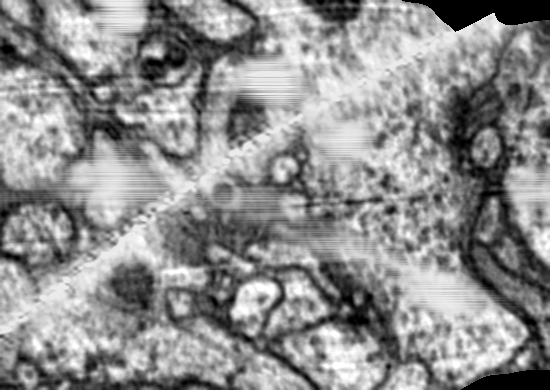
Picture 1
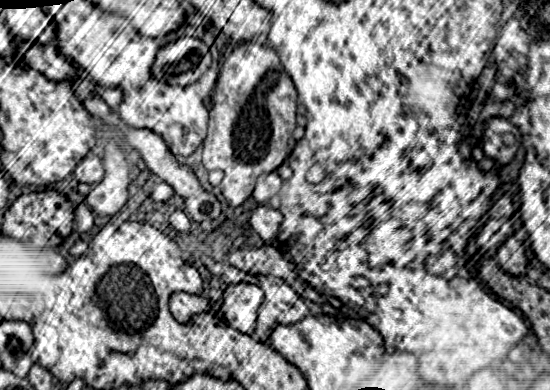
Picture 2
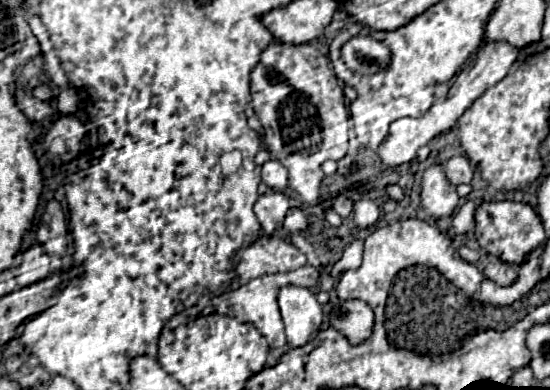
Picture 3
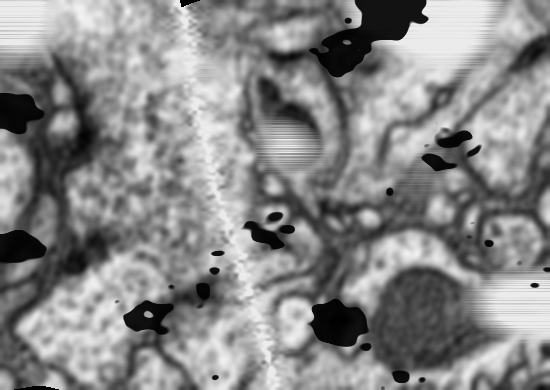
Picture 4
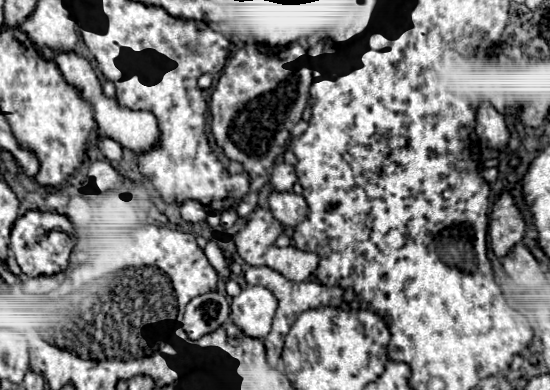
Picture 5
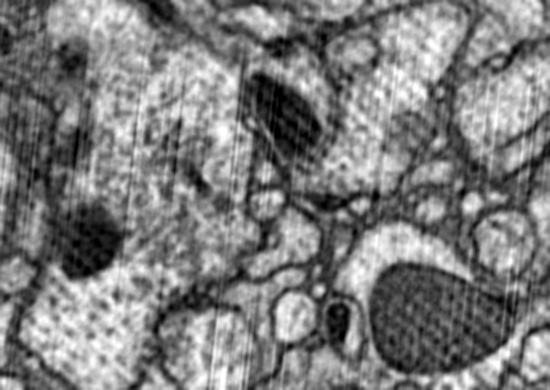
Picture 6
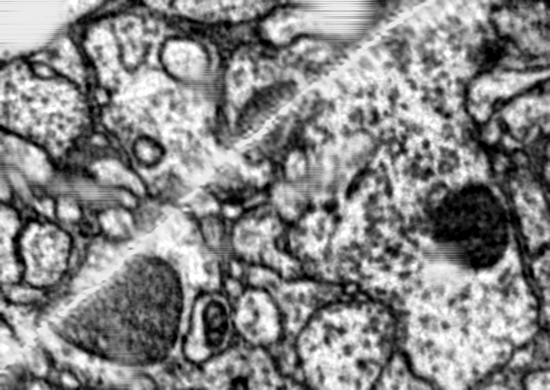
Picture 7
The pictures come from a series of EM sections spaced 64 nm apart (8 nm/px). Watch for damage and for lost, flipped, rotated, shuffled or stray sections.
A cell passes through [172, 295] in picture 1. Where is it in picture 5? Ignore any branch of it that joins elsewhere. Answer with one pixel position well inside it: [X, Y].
[206, 314]

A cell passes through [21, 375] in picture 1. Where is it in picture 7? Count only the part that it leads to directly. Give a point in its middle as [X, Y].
[39, 362]

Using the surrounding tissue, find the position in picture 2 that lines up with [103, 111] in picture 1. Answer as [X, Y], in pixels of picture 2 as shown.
[112, 115]

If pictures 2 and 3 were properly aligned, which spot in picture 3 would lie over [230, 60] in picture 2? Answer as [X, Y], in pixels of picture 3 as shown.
[321, 57]

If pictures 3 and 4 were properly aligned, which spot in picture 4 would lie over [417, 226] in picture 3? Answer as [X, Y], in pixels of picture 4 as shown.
[422, 233]

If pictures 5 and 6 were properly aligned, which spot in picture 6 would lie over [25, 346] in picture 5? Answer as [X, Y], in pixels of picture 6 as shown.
[525, 346]

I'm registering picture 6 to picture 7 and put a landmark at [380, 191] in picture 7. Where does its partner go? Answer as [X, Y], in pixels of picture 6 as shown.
[173, 192]

